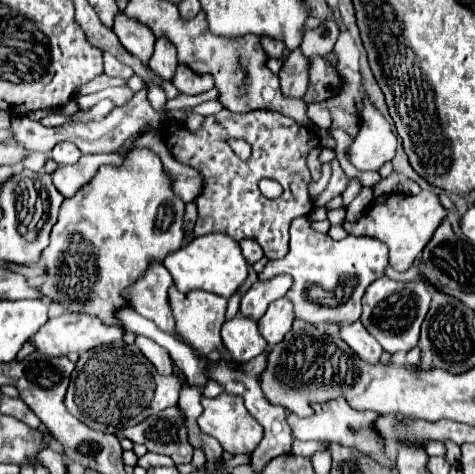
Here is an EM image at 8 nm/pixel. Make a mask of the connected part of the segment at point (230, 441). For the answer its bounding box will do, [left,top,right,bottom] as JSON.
[197,392,263,456]

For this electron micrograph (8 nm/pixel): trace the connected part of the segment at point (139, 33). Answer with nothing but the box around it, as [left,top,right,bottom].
[113,12,155,64]

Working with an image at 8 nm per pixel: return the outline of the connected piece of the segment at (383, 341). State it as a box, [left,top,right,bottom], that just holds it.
[361,276,431,354]

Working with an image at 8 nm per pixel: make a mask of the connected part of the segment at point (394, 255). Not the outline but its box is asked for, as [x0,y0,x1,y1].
[343,192,447,272]

